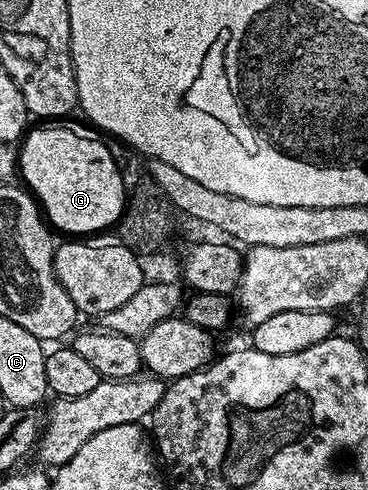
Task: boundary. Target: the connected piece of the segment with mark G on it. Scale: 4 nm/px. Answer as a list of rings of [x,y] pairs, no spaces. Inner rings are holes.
[[[64,125],[36,126],[19,144],[20,171],[24,174],[27,190],[38,200],[47,222],[57,232],[69,231],[72,237],[88,237],[91,231],[100,231],[111,223],[112,226],[119,224],[124,214],[126,187],[124,191],[124,179],[111,149],[88,135],[60,127]]]

